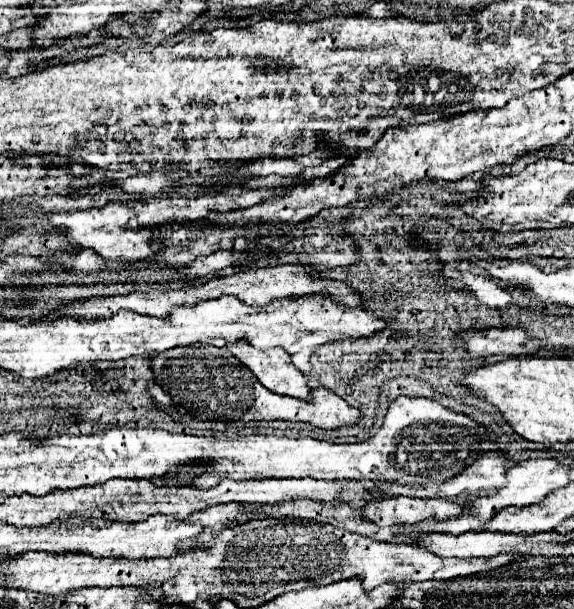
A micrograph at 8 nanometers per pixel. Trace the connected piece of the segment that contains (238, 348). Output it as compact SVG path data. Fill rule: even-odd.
M237 340L235 344L227 344L225 350L229 350L239 362L243 362L271 392L297 398L309 396L305 376L291 364L291 358L287 352L283 352L283 348L275 346L267 352L261 352L247 344L247 340Z

